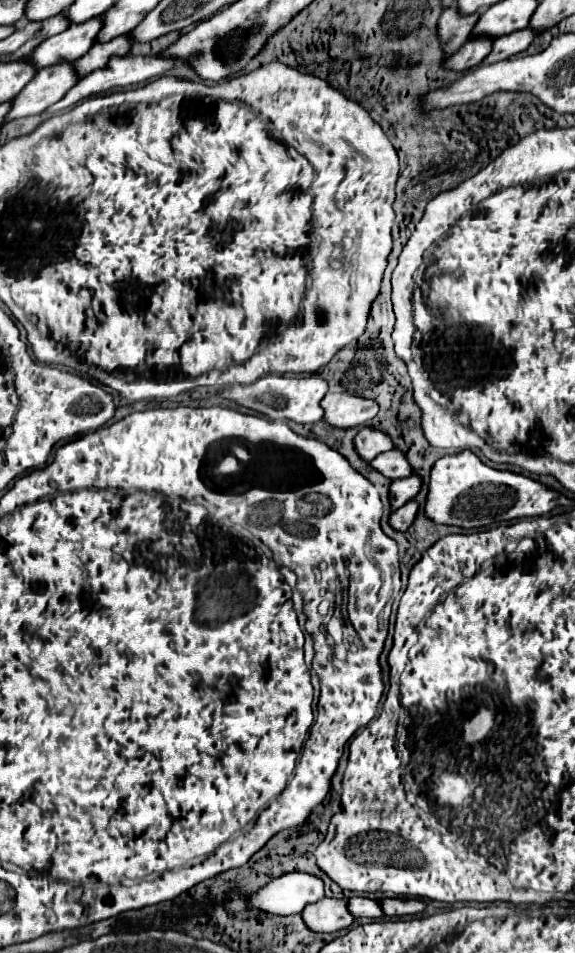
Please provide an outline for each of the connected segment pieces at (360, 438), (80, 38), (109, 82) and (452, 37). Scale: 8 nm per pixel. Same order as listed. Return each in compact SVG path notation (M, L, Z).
M360 429L360 433L354 437L354 449L366 463L370 463L376 455L390 451L392 441L388 441L388 435L376 429Z
M94 17L92 21L86 21L80 25L70 25L66 31L44 39L40 47L36 47L28 57L36 61L38 71L60 61L74 63L94 45L100 25L102 25L100 17Z
M150 55L150 57L112 57L108 67L106 69L98 69L94 73L90 73L88 77L80 79L58 103L54 103L52 107L48 107L46 111L48 113L60 113L68 107L74 107L78 101L84 101L88 97L94 97L94 95L100 95L100 93L106 93L114 87L130 87L130 85L136 85L136 83L144 83L152 77L160 77L164 75L166 71L170 71L174 65L178 65L180 61L174 61L174 59L162 59L162 57L156 57L156 55Z
M450 7L442 13L440 21L438 21L438 39L440 39L440 47L446 55L456 53L470 37L472 27L476 25L478 15L468 15L462 17L456 7Z

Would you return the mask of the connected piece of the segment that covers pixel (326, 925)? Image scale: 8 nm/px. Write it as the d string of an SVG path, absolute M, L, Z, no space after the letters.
M320 899L310 903L302 911L302 919L308 929L316 933L332 933L344 927L350 927L354 917L346 909L346 899Z

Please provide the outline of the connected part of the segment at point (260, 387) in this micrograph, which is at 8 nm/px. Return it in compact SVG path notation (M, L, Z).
M266 375L262 377L260 381L252 383L252 385L230 385L230 387L222 387L218 391L220 397L224 399L230 399L246 409L252 409L252 411L258 411L270 419L292 419L296 423L316 423L322 419L324 411L320 409L320 401L322 397L326 395L328 391L328 383L322 379L322 377L288 377L288 375Z

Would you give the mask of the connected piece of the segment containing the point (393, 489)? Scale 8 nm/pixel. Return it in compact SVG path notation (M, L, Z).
M410 475L406 479L394 481L390 485L390 507L392 511L400 509L402 505L406 505L408 501L412 501L420 491L420 477L418 475Z

